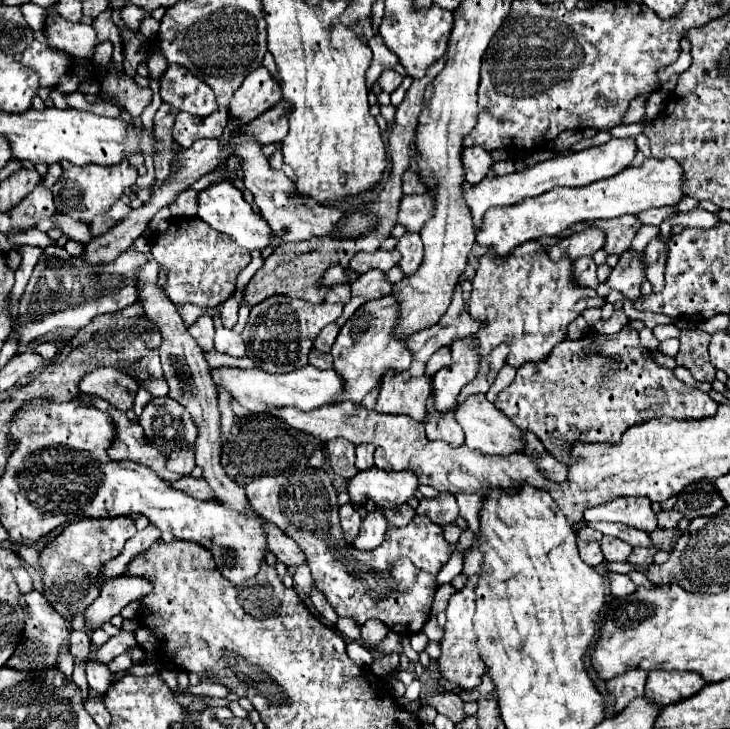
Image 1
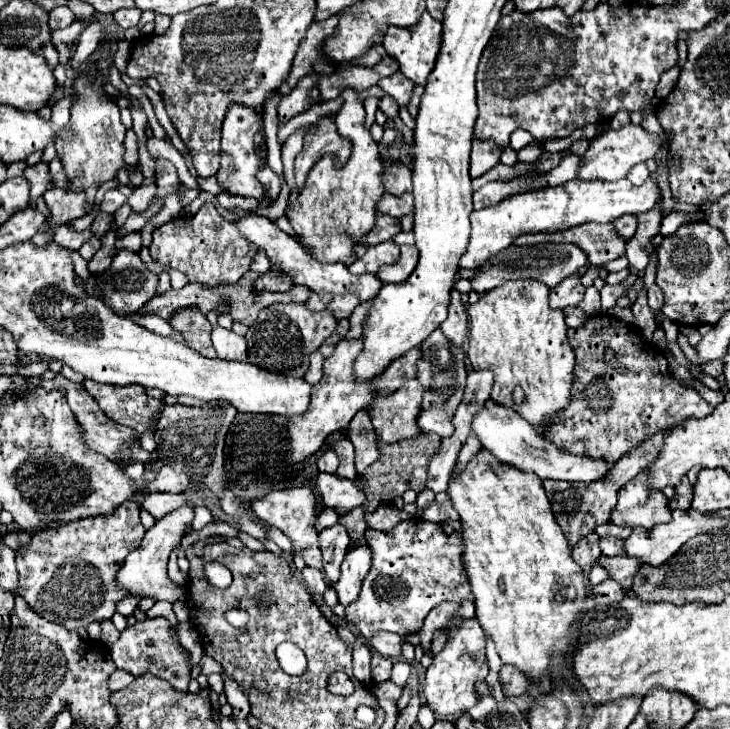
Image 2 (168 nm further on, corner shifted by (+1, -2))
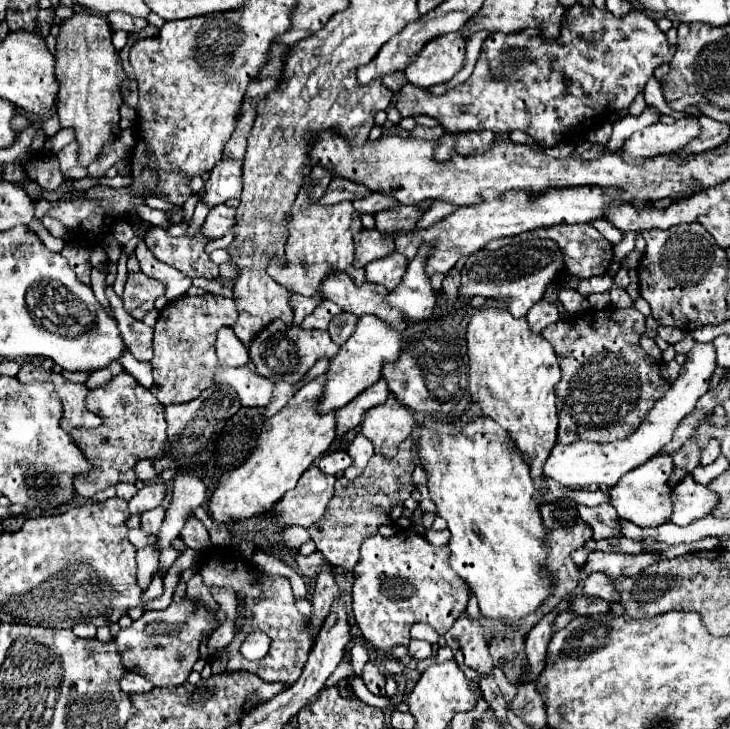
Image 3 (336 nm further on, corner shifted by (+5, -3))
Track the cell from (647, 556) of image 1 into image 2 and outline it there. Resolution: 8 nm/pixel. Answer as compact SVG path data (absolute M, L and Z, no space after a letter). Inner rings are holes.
M625 554L623 556L601 556L597 562L599 566L607 568L609 576L617 580L623 588L631 588L633 578L639 566L643 564L643 562L637 562L637 558L625 558Z

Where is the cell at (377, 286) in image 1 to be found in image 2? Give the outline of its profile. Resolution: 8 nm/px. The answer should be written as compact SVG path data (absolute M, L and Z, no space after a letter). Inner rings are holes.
M341 294L341 296L335 296L327 308L333 312L337 320L341 320L341 318L349 318L357 304L359 304L357 294Z

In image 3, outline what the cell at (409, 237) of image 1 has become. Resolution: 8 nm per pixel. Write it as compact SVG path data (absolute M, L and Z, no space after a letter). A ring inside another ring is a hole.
M399 253L387 255L383 259L375 259L365 267L365 279L373 283L381 283L387 291L395 291L401 277L405 275L407 269L407 259Z

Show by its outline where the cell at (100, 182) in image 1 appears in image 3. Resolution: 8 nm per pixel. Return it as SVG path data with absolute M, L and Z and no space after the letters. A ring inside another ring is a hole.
M79 11L73 13L69 19L63 19L61 23L61 31L57 37L57 63L55 63L55 75L59 79L59 105L57 105L57 113L61 119L63 127L73 127L77 133L77 141L79 141L79 163L83 167L87 167L93 159L97 159L97 155L101 153L105 143L113 141L115 135L115 127L119 123L119 105L123 105L123 93L121 93L121 83L125 77L125 71L119 65L119 57L117 57L117 49L111 43L111 25L107 19L87 13L87 11Z

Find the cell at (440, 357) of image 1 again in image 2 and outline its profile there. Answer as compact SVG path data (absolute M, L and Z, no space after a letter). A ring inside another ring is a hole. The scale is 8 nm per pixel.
M435 330L421 346L421 360L417 362L417 378L421 380L425 394L423 394L423 404L421 404L421 414L417 418L417 424L421 432L425 434L437 434L441 438L447 438L455 432L451 420L455 414L455 408L461 402L463 388L465 388L465 354L457 346L453 346L441 330Z

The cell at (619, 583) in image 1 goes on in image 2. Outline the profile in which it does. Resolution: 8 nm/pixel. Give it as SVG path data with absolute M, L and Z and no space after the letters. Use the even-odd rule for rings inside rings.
M607 578L593 588L593 596L597 604L613 604L613 602L621 602L625 592L621 590L621 586L617 586L617 582L613 582L613 578Z

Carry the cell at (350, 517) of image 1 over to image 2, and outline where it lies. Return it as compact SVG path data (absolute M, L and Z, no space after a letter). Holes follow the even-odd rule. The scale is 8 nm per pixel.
M337 522L331 528L325 528L319 532L321 550L323 550L323 566L327 572L327 578L331 582L337 582L339 578L339 566L347 554L349 548L349 534L347 530Z

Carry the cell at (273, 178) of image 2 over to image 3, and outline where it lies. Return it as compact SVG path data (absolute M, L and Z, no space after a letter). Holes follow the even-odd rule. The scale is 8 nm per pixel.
M221 205L213 207L205 219L203 233L209 235L209 239L223 237L231 227L235 225L235 209L221 209Z

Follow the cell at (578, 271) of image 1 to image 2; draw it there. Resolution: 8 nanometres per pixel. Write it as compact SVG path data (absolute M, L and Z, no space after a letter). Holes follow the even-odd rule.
M573 274L565 280L561 280L549 294L553 308L565 308L565 306L577 306L583 300L585 286L581 284L579 274Z

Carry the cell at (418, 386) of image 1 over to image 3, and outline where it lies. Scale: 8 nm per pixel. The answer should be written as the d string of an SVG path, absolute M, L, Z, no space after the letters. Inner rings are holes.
M393 393L389 399L365 413L361 433L373 443L375 453L391 459L401 441L405 441L415 427L413 411L405 407Z

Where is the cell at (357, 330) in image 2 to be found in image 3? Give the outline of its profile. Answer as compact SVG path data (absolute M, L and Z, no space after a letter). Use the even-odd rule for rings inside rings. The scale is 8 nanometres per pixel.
M279 319L269 323L251 343L249 347L249 357L257 367L259 375L265 375L265 379L277 381L287 381L287 383L297 383L305 377L305 373L323 357L333 357L339 351L339 345L331 341L327 331L317 331L317 329L303 329L299 325L285 325Z

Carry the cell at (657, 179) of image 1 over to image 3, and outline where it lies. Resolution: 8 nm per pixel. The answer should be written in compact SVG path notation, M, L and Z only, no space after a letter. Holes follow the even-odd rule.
M567 187L567 189L553 189L553 191L549 189L549 191L545 191L537 199L529 199L523 191L503 191L503 193L497 193L497 191L487 189L487 191L481 191L481 201L479 203L467 205L467 207L459 207L455 213L447 215L445 219L433 223L427 229L409 231L405 235L393 235L393 239L395 239L395 251L401 253L401 255L405 255L407 261L411 261L413 255L417 255L421 243L433 243L433 251L429 251L429 259L425 263L425 271L427 271L427 275L433 275L433 273L443 273L445 275L463 255L479 251L491 239L515 237L515 235L525 233L525 231L533 231L533 229L539 229L539 227L563 225L563 223L591 223L593 219L599 219L603 215L607 203L611 203L615 199L619 199L617 191L605 191L605 193L601 193L601 189L597 189L597 187Z

